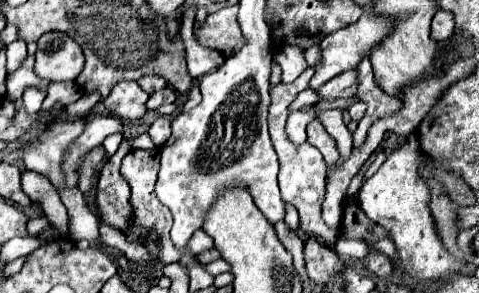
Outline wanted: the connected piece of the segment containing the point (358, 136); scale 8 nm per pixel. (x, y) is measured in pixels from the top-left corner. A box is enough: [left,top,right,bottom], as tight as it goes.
[354,58,402,150]

